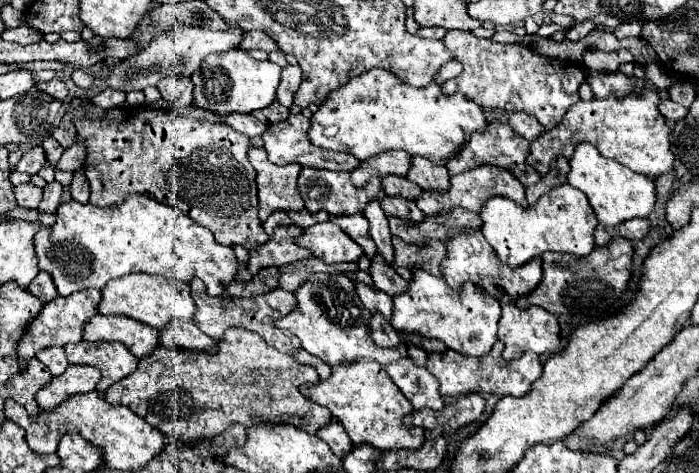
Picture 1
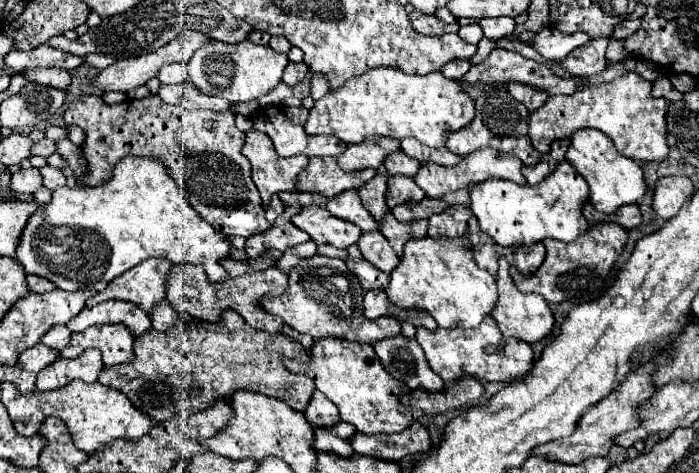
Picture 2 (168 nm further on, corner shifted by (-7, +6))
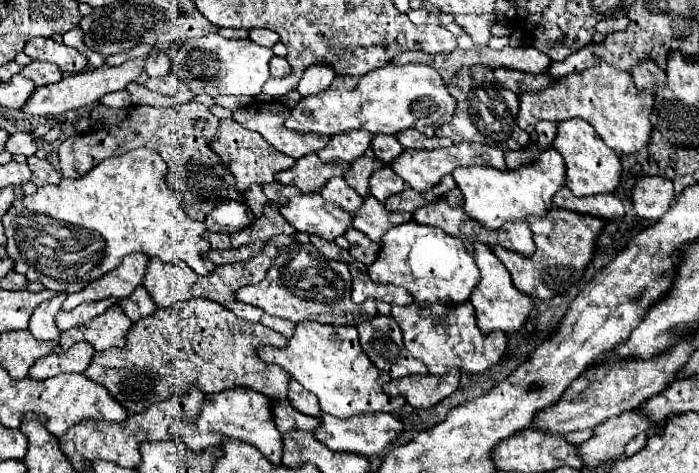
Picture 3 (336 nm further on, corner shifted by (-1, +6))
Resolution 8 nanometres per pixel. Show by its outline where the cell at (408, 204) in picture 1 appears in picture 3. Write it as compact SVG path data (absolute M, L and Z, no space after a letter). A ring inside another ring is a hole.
M383 166L381 170L377 170L371 178L369 178L369 192L379 200L385 202L389 196L399 194L403 190L407 190L407 182L403 182L403 178L399 178L395 172L391 172L387 166Z

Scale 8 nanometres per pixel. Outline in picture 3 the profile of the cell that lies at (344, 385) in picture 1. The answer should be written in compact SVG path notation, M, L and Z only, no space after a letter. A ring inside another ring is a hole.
M299 322L295 326L295 334L283 348L263 346L257 350L257 356L267 364L277 364L289 372L293 380L297 380L305 390L317 396L323 412L337 418L351 418L355 414L367 412L383 412L393 410L397 406L385 400L389 396L383 392L383 384L391 380L387 372L381 372L371 364L363 348L359 346L359 336L355 326L327 326L319 322Z

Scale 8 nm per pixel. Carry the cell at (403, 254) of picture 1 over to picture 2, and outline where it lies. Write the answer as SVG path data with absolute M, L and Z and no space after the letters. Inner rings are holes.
M387 214L387 216L383 218L381 234L389 240L391 248L393 248L395 254L401 258L403 246L405 246L405 242L409 242L409 238L411 238L411 224L397 222L397 220L393 218L393 214Z

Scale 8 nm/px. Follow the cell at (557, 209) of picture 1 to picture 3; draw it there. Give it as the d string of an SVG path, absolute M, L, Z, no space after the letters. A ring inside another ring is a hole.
M555 148L543 150L531 164L515 170L491 170L491 166L469 166L451 172L455 184L465 194L465 212L483 226L497 230L505 222L525 220L527 216L545 216L551 198L565 186L565 162Z

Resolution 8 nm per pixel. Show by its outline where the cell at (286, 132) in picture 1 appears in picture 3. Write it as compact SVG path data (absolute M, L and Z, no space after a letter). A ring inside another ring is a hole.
M253 102L233 112L235 122L247 130L261 134L271 146L295 160L325 148L329 138L323 138L323 134L295 134L293 130L287 130L283 126L287 116L289 108L285 104L273 102Z

